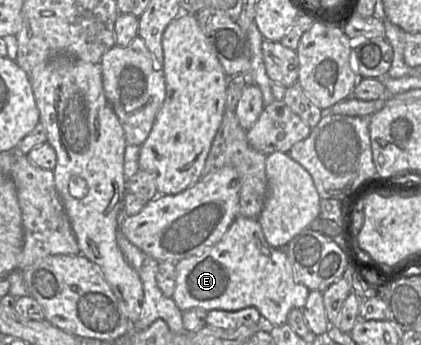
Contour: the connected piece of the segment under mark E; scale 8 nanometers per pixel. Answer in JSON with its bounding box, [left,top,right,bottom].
[172,217,310,326]

